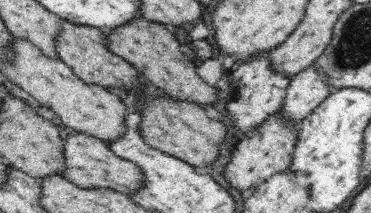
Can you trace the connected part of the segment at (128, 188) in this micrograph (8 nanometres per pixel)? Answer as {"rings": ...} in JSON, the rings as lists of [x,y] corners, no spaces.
{"rings":[[[75,131],[69,133],[63,142],[66,170],[63,178],[70,183],[84,189],[104,188],[126,195],[137,192],[144,185],[144,174],[139,166],[116,155],[106,141]]]}

